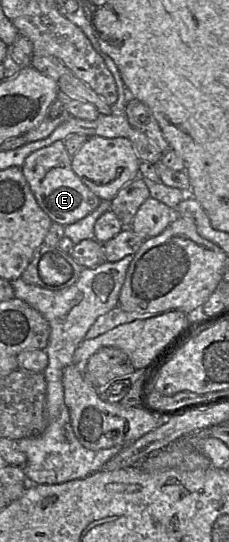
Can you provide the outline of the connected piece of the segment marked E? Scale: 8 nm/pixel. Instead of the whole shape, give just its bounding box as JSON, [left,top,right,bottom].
[21,140,101,226]

